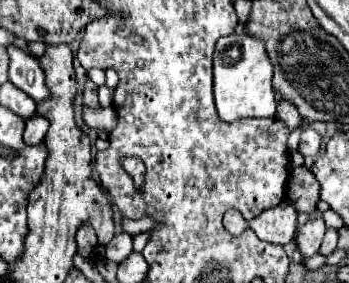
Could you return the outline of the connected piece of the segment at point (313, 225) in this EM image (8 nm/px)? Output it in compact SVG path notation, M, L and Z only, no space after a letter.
M317 217L317 219L309 219L303 225L303 229L297 231L297 247L305 257L313 257L315 253L319 253L325 229L327 229L325 221Z

